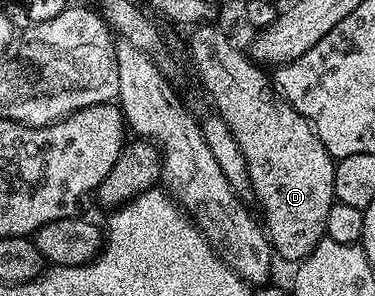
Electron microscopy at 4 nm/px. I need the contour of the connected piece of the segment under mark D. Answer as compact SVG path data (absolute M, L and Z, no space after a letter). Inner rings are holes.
M200 24L194 27L190 34L191 62L195 65L195 74L215 101L214 113L223 118L229 132L236 138L240 152L244 154L248 164L251 193L263 209L261 222L271 240L271 249L276 255L299 263L311 254L313 248L317 248L317 244L327 233L325 220L329 216L329 208L336 203L333 188L336 159L332 151L327 150L325 144L321 144L307 118L279 97L272 79L268 75L266 78L259 71L262 69L227 39L225 31L218 30L215 24Z

